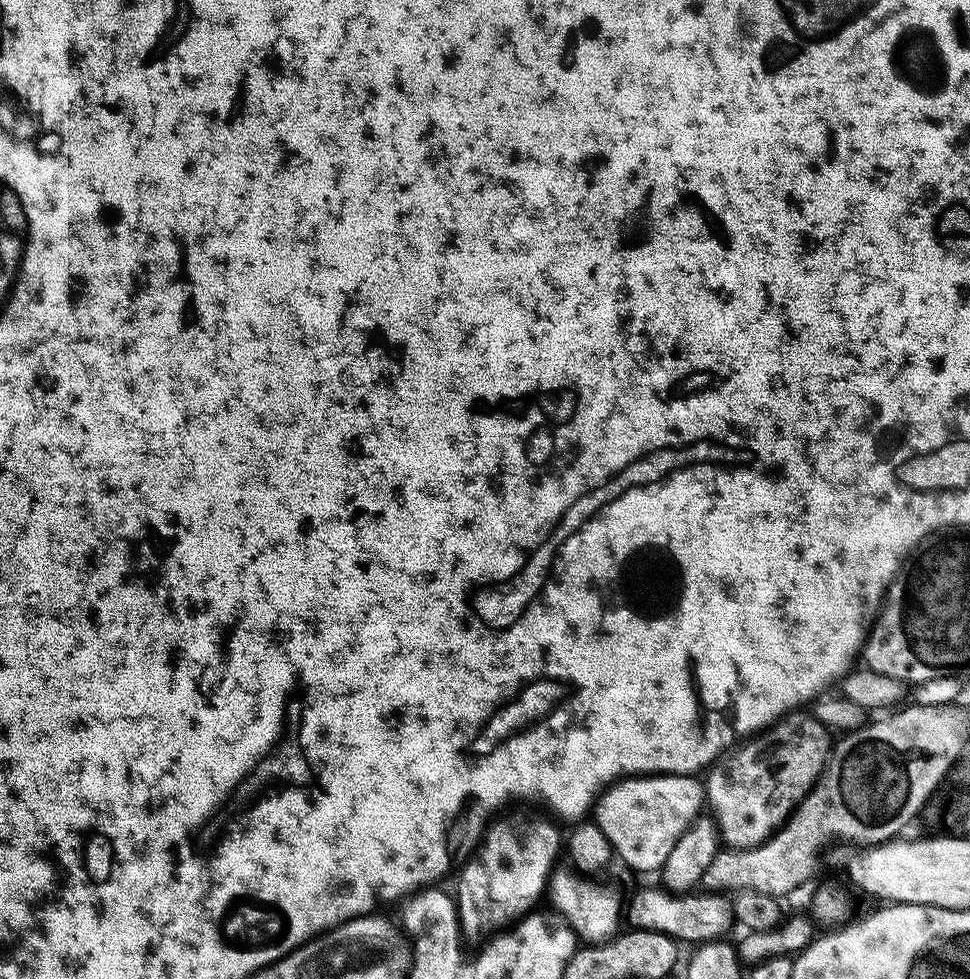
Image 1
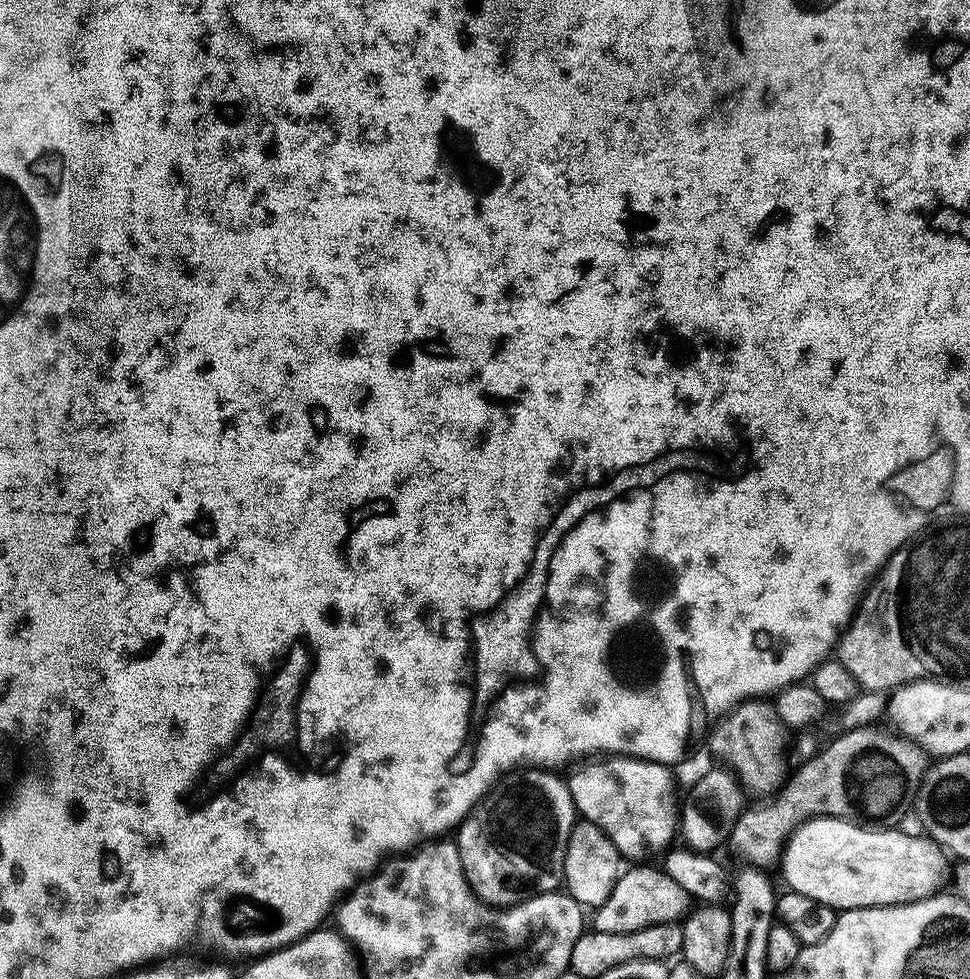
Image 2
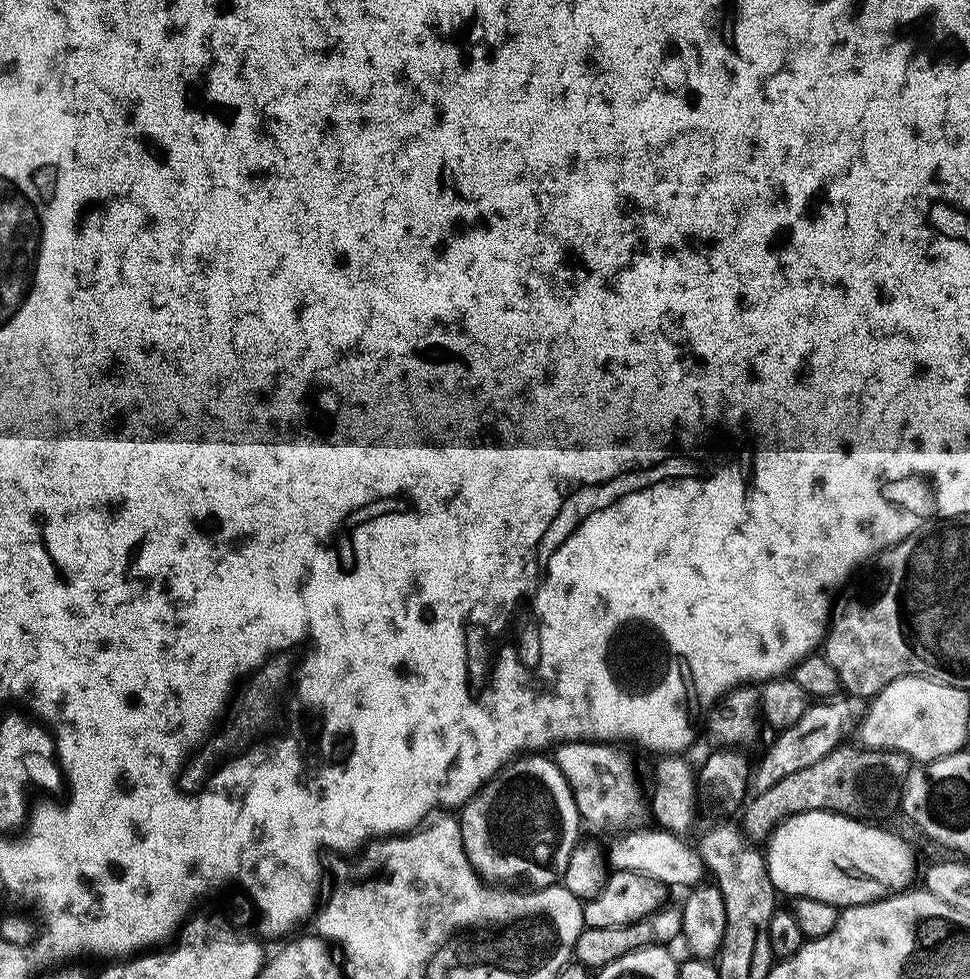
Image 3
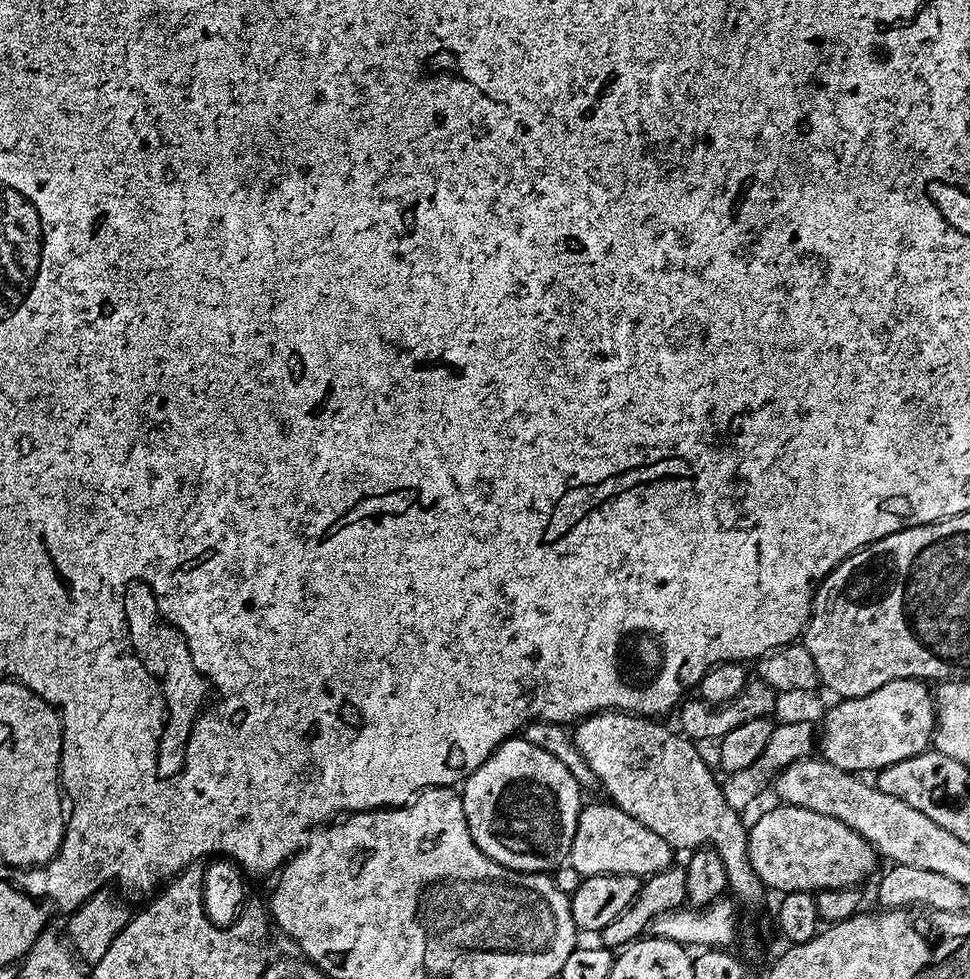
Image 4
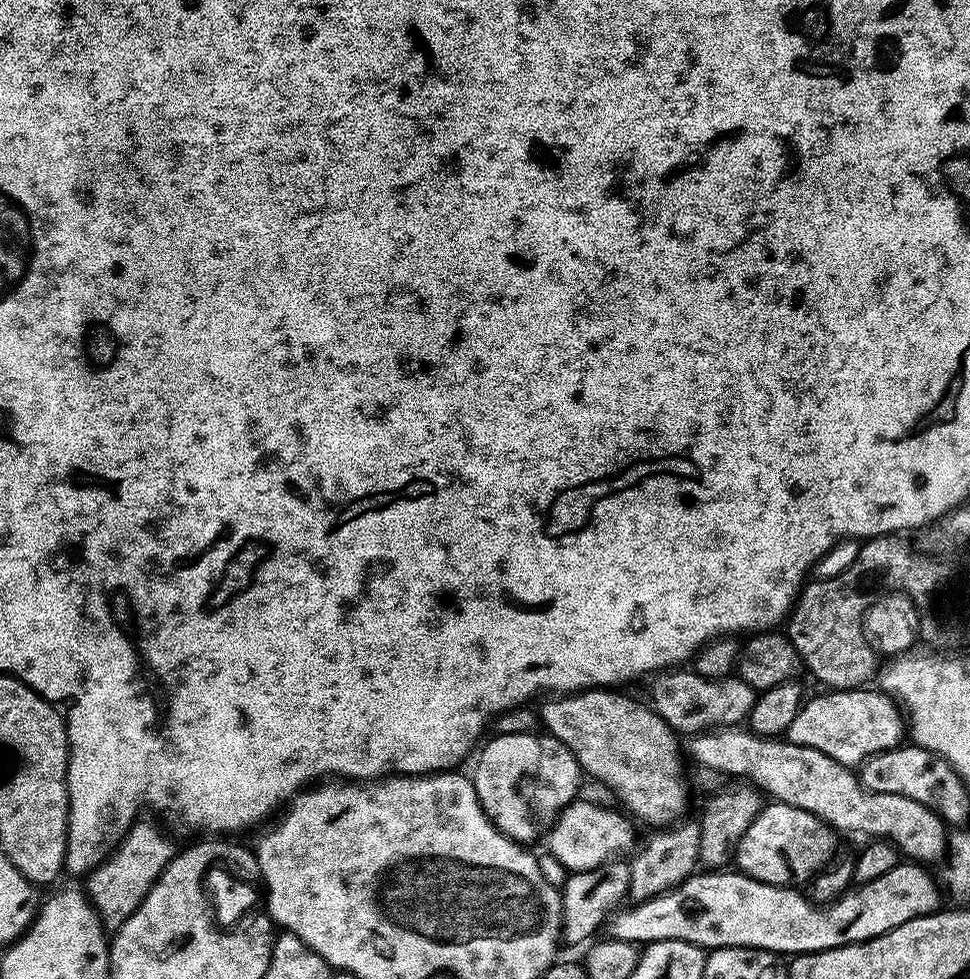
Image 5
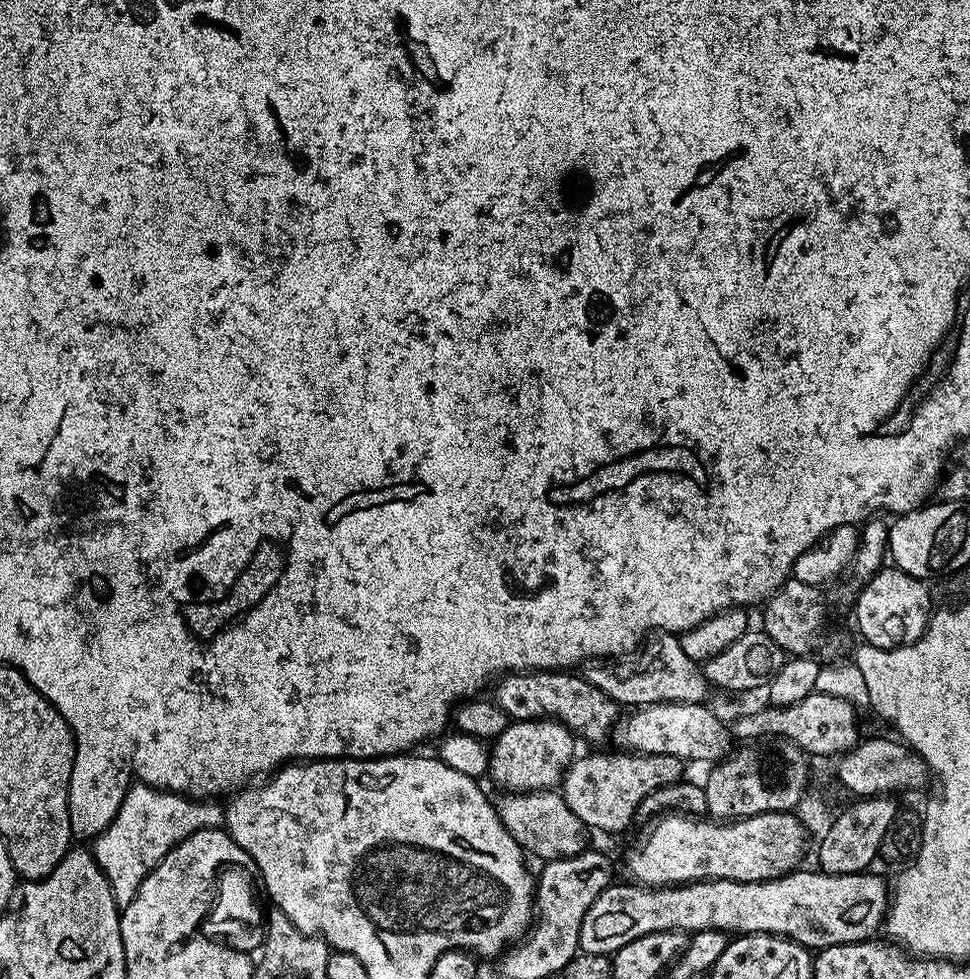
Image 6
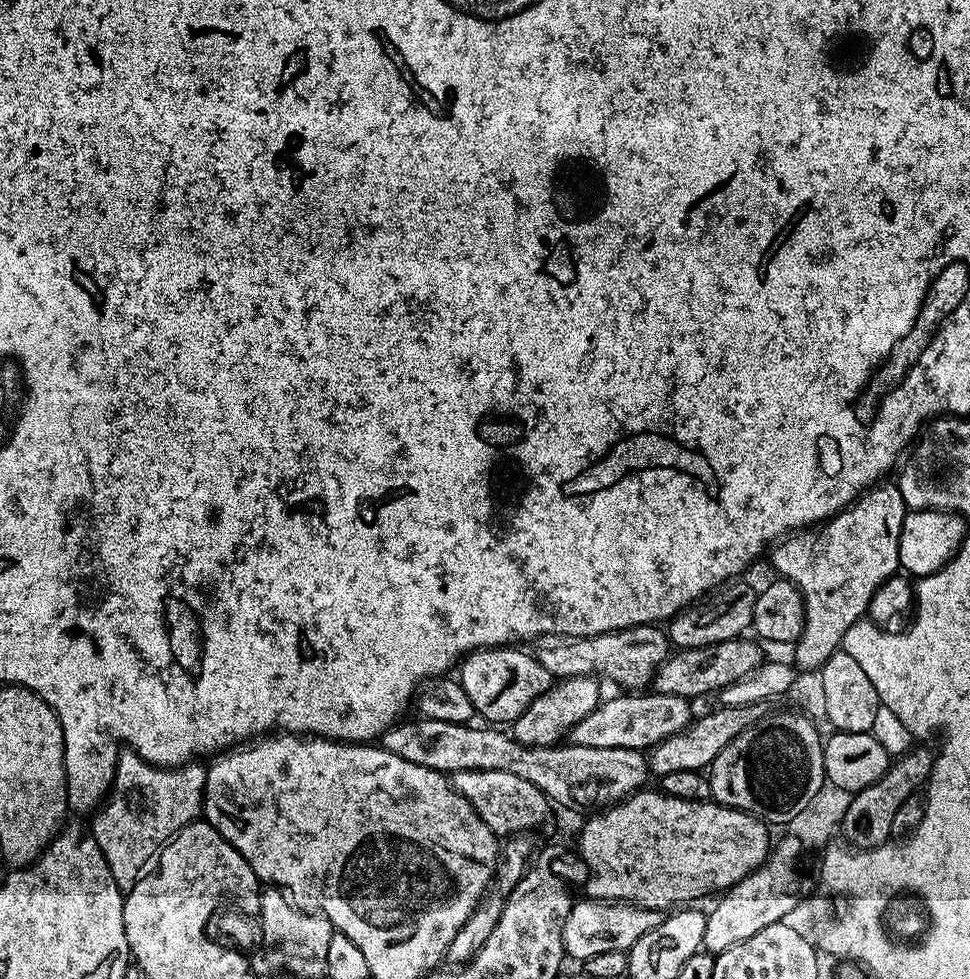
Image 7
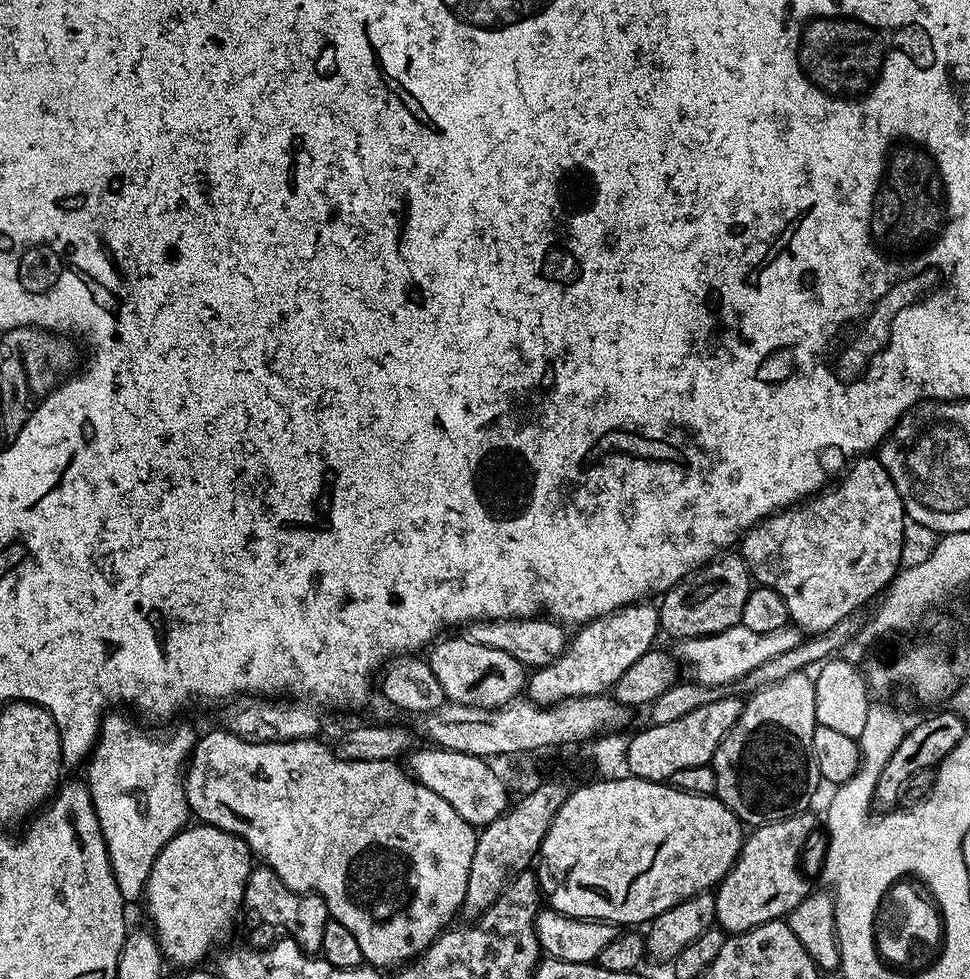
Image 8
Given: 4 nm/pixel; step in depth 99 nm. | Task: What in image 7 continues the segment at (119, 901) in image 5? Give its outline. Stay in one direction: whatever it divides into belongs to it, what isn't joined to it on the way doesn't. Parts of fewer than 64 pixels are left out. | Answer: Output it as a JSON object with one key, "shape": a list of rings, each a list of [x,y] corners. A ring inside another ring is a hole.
{"shape":[[[126,748],[121,751],[116,760],[115,778],[112,780],[109,793],[101,808],[93,815],[93,818],[95,817],[93,822],[90,822],[95,841],[98,842],[114,882],[121,891],[127,892],[132,889],[164,844],[201,815],[206,772],[207,767],[196,760],[181,764],[176,769],[166,769],[146,763],[132,749]]]}

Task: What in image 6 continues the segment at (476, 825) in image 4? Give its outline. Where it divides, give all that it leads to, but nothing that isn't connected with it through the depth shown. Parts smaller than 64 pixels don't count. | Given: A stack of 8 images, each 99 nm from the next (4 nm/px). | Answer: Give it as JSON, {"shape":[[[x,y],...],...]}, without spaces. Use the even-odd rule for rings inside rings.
{"shape":[[[518,720],[491,741],[487,775],[505,793],[543,792],[561,783],[577,755],[577,737],[559,720]]]}

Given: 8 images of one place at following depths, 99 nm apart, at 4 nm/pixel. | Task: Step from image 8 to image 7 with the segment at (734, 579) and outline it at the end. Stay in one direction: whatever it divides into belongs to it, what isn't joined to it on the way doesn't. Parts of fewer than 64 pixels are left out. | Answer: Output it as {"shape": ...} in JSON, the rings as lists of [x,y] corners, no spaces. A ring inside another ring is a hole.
{"shape":[[[728,582],[707,593],[702,602],[693,602],[676,613],[666,624],[666,635],[677,649],[714,646],[718,642],[739,640],[752,627],[756,592],[748,584]]]}

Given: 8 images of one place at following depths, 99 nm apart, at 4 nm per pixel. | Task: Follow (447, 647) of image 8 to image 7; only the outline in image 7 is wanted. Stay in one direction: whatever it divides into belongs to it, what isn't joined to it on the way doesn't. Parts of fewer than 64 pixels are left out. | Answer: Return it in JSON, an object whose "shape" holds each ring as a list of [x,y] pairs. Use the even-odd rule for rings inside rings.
{"shape":[[[520,646],[478,648],[469,652],[458,665],[458,679],[466,698],[470,698],[473,713],[485,716],[492,726],[511,726],[530,706],[534,698],[554,687],[554,677],[531,651]],[[460,672],[460,673],[459,673]],[[504,724],[504,725],[502,725]]]}

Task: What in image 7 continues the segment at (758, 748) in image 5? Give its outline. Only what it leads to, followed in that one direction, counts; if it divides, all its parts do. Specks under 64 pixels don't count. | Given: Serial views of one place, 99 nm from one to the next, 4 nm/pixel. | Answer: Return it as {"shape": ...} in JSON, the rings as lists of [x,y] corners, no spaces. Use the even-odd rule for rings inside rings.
{"shape":[[[655,690],[647,694],[620,694],[601,699],[600,705],[588,712],[570,730],[571,743],[588,747],[620,747],[650,750],[666,738],[687,728],[694,713],[687,699]]]}

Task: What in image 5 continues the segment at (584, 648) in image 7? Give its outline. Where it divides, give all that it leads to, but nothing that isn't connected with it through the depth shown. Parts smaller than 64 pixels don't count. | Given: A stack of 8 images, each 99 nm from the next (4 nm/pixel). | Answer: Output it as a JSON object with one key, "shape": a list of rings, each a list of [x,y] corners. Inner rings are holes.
{"shape":[[[665,670],[651,681],[651,707],[677,734],[707,732],[715,727],[730,728],[747,721],[756,701],[757,689],[750,687],[739,675],[713,678],[700,676],[694,670]]]}

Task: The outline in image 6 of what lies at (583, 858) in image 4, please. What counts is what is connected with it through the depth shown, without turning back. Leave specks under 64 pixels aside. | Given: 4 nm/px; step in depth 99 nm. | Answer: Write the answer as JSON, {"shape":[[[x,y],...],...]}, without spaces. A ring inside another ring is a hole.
{"shape":[[[545,790],[543,792],[518,792],[515,794],[501,795],[501,800],[495,801],[496,812],[500,815],[500,821],[506,826],[506,830],[514,837],[524,849],[525,853],[541,856],[541,861],[558,860],[562,856],[577,856],[585,851],[584,833],[586,827],[577,818],[573,810],[566,804],[561,793],[556,790]]]}

